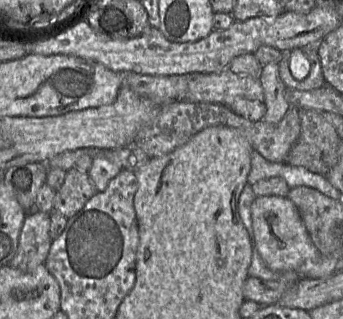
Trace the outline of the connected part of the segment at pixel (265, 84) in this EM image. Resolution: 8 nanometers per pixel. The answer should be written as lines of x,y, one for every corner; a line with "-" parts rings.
271,62
262,66
259,78
264,91
266,113
262,119
268,123
280,122
291,108
287,99
288,88
279,74
279,63

